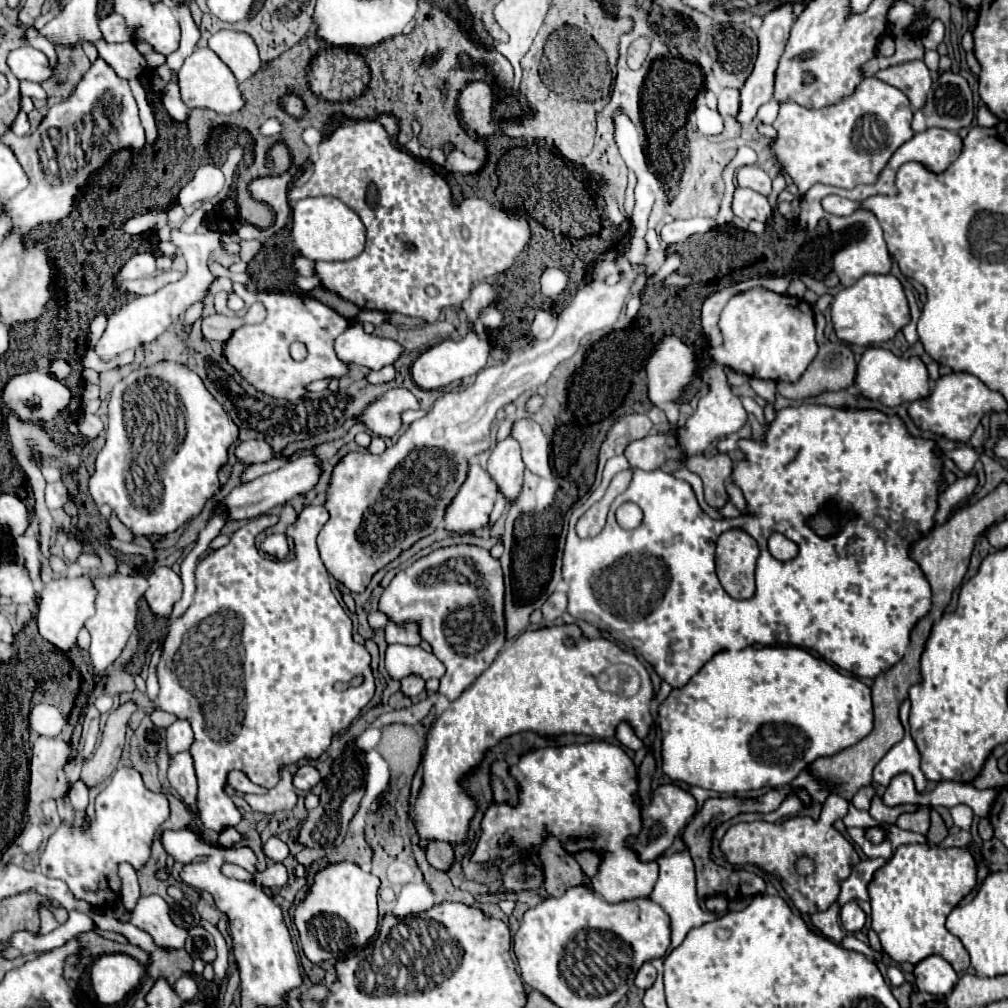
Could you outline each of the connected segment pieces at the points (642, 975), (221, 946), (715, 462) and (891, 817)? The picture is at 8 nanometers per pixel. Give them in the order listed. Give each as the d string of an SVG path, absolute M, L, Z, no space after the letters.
M647 962L647 964L643 964L643 966L641 966L641 970L637 972L635 986L637 986L637 988L647 990L647 988L651 988L651 986L653 986L655 978L657 978L657 970L653 968L653 964L651 964L651 962Z
M207 924L205 928L213 934L215 944L217 944L217 960L215 960L215 964L213 964L213 969L215 980L219 982L221 980L220 970L227 970L227 968L229 968L229 947L225 938L223 938L223 934L219 932L219 928L217 928L215 924Z
M715 454L713 458L691 456L687 460L687 468L701 476L705 486L705 500L713 508L723 508L729 502L729 494L725 490L725 480L733 472L733 462L727 454Z
M873 796L871 806L869 806L869 814L871 814L875 820L879 820L879 822L887 822L887 824L893 824L893 822L899 818L899 814L903 814L903 812L911 812L911 810L917 810L917 806L907 804L907 806L889 808L889 806L885 806L885 804L881 802L879 796Z

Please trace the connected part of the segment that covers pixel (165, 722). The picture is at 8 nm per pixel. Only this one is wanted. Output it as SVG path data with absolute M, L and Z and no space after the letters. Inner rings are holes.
M155 710L155 712L151 714L151 722L153 722L153 726L159 728L159 730L165 730L165 728L171 726L175 720L177 720L177 718L175 718L173 714L163 712L163 710Z

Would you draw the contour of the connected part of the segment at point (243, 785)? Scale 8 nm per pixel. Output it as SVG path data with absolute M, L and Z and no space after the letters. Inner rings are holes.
M237 770L229 774L227 782L229 782L231 788L235 788L235 790L239 790L239 792L253 792L253 794L265 794L265 792L267 792L267 788L263 788L263 786L259 786L259 784L253 784L253 782L247 778L247 774L237 772Z

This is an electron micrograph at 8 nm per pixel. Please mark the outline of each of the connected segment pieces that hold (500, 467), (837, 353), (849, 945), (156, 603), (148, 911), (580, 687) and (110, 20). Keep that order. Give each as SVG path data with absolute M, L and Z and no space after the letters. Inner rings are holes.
M511 438L495 444L489 456L487 472L497 486L497 492L501 492L503 498L513 504L523 488L523 460L519 444Z
M819 342L819 354L797 382L779 382L781 396L791 400L805 400L827 390L843 390L855 380L853 352L845 344Z
M853 935L846 936L841 942L841 945L847 950L850 949L852 951L865 954L867 957L871 957L871 959L876 961L880 961L883 957L882 952L875 951L869 945L858 940Z
M167 566L155 568L149 576L149 588L145 592L145 600L153 614L157 616L169 616L175 602L181 598L181 578Z
M161 896L139 898L135 906L135 926L151 934L159 948L179 950L187 938L187 930L171 922L169 906Z
M575 624L551 626L533 632L523 632L511 644L503 648L503 652L493 660L493 664L457 698L451 706L435 720L429 738L427 750L423 758L423 776L421 788L413 804L413 824L417 828L419 846L427 850L427 844L433 840L441 840L447 844L465 844L469 840L469 824L477 814L477 798L463 790L463 780L475 772L491 746L497 746L503 738L513 736L517 732L531 730L539 736L561 736L561 734L587 734L593 738L611 738L615 734L617 724L629 722L637 736L645 740L653 726L651 716L651 700L653 700L653 684L645 666L629 652L623 652L617 644L609 640L587 640L583 632ZM611 664L627 664L637 670L641 676L641 688L631 698L621 698L611 692L601 692L597 686L597 674Z
M115 12L109 14L107 18L99 20L99 28L107 42L127 42L131 38L131 30L123 22L123 16L119 16Z

